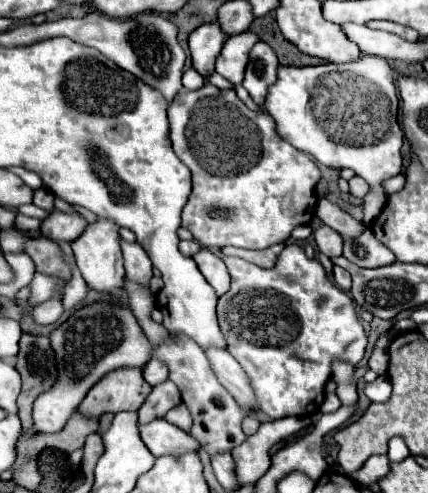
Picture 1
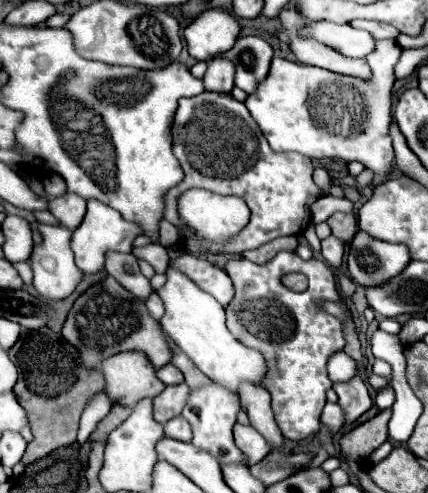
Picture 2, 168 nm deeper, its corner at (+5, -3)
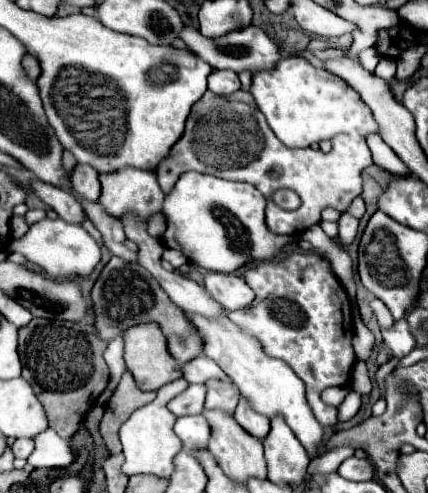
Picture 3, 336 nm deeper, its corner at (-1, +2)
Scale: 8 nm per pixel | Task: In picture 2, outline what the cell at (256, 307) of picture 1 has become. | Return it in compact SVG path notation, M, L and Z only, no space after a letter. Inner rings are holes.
M282 251L268 263L252 263L248 259L230 259L226 263L226 273L232 279L236 287L236 295L232 303L226 307L226 325L232 331L232 335L242 341L248 347L258 349L266 363L268 363L268 375L266 375L266 389L272 395L272 409L276 415L276 421L284 433L286 439L306 439L320 429L320 415L322 407L326 403L326 391L332 387L332 381L328 379L326 363L332 353L344 349L344 333L342 333L342 321L334 315L328 315L326 311L318 311L320 301L336 301L340 299L340 293L336 289L336 279L332 269L320 261L320 259L300 259L292 251ZM286 273L304 273L308 277L308 289L304 293L294 293L290 291L284 283L282 277Z

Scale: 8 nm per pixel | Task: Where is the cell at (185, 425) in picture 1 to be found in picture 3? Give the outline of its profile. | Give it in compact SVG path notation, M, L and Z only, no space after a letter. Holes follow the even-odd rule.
M202 414L198 416L182 416L174 424L174 432L182 440L186 450L206 448L210 438L210 426Z

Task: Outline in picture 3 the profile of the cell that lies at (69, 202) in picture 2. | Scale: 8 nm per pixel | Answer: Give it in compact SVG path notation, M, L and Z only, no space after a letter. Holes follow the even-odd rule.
M76 166L70 180L72 180L72 194L76 198L90 200L90 202L98 200L100 182L98 182L98 174L94 174L90 166Z

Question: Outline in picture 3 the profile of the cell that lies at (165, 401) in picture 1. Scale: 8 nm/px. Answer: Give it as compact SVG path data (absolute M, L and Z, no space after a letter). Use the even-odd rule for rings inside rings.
M190 384L182 394L178 394L168 402L168 410L174 416L200 414L204 408L204 396L206 396L204 384Z

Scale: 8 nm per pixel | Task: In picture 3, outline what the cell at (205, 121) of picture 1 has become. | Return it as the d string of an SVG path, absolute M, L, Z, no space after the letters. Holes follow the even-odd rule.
M204 92L204 96L192 106L186 120L186 132L172 146L168 160L158 166L158 184L164 194L168 194L176 180L184 172L198 170L202 174L212 174L232 182L248 182L256 186L266 198L266 226L274 234L300 234L310 226L320 222L320 212L332 206L344 212L350 202L362 192L362 170L372 166L372 156L364 138L350 138L346 134L332 140L332 152L324 154L312 148L292 150L284 146L270 130L264 114L258 106L244 100L232 100L228 96L218 96L214 92ZM278 188L294 190L302 204L294 212L278 208L270 202L270 196Z

